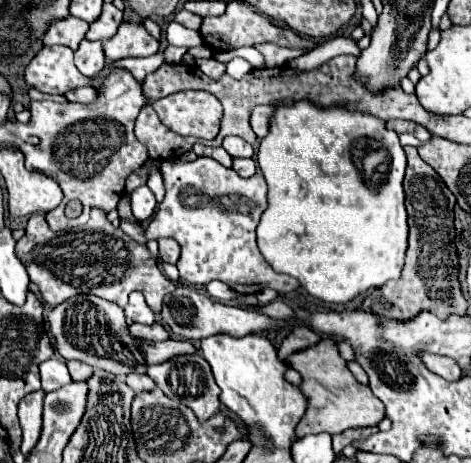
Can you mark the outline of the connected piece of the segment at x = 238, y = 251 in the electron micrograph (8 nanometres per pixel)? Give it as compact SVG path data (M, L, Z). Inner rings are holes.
M197 157L193 163L181 159L163 161L161 175L165 199L144 233L147 240L171 237L181 245L177 269L183 281L207 285L217 279L243 295L259 293L265 287L279 293L289 293L299 287L297 279L275 273L257 249L255 229L267 209L267 183L261 173L243 179L233 169L209 157Z

